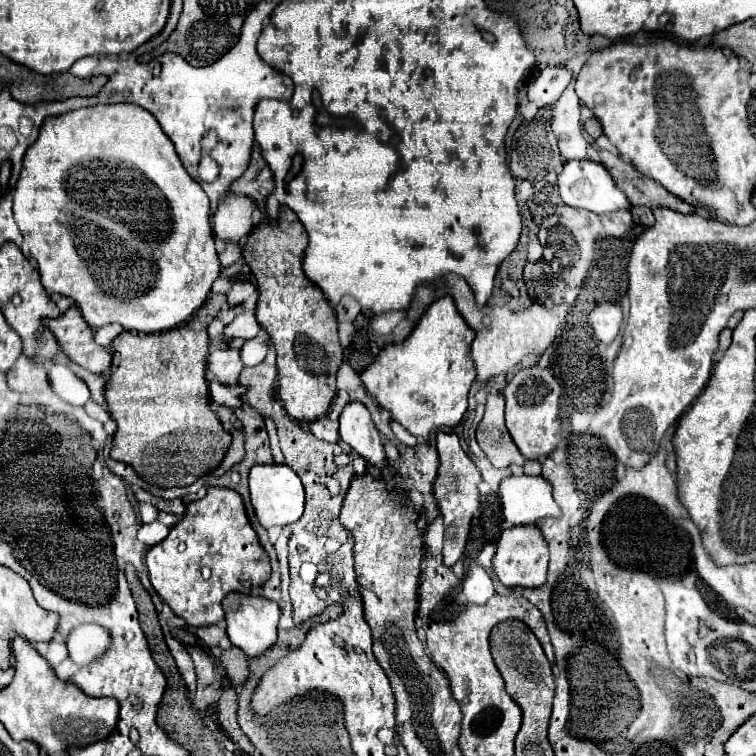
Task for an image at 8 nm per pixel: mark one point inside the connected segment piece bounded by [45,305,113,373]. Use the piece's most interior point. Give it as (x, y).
(74, 337)

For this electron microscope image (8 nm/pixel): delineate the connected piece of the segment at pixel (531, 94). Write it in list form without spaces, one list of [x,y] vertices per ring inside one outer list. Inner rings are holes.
[[[545,67],[535,81],[529,83],[527,97],[537,107],[553,107],[565,87],[571,81],[571,73],[563,67]]]

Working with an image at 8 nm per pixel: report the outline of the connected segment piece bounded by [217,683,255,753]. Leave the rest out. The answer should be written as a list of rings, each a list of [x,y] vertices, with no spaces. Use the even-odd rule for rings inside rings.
[[[229,683],[223,685],[223,695],[219,697],[217,711],[219,711],[217,713],[219,723],[229,733],[229,737],[233,739],[233,743],[237,743],[241,747],[241,751],[253,753],[255,747],[247,739],[247,735],[239,729],[239,723],[237,723],[237,693],[235,693],[235,689]]]

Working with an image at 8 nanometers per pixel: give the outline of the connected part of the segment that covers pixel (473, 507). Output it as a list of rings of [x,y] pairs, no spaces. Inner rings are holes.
[[[437,433],[437,451],[439,451],[439,471],[433,483],[433,495],[437,501],[437,511],[445,523],[445,547],[443,547],[443,563],[453,567],[455,561],[463,555],[465,543],[471,529],[473,513],[479,509],[479,491],[477,485],[481,481],[481,473],[469,455],[461,449],[459,437],[455,433]]]

